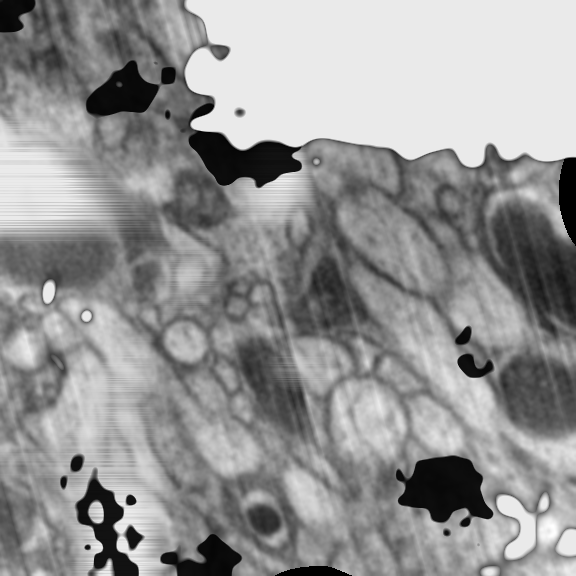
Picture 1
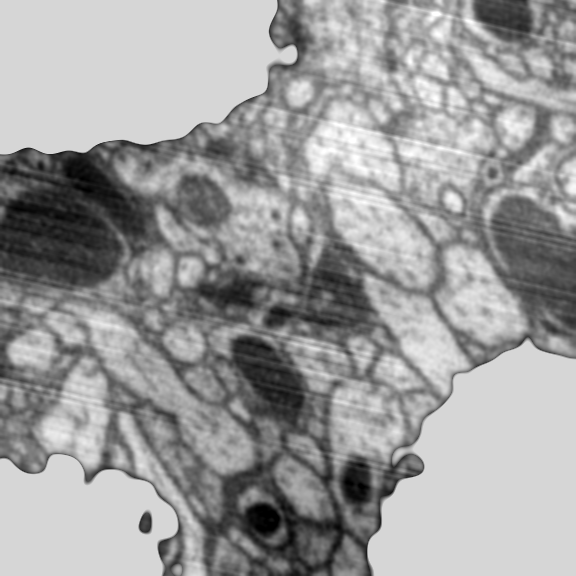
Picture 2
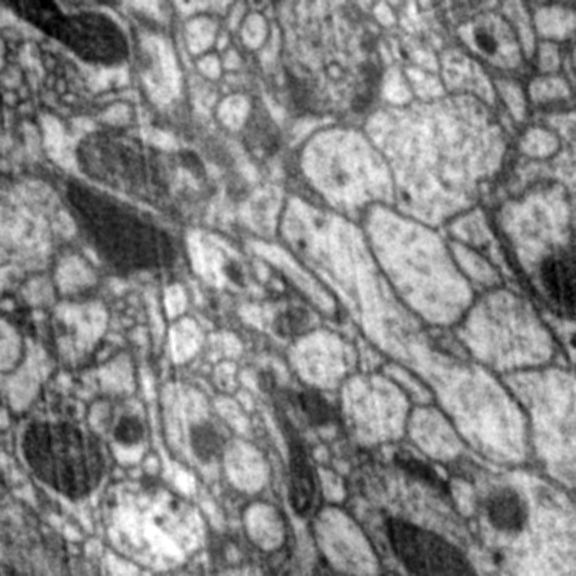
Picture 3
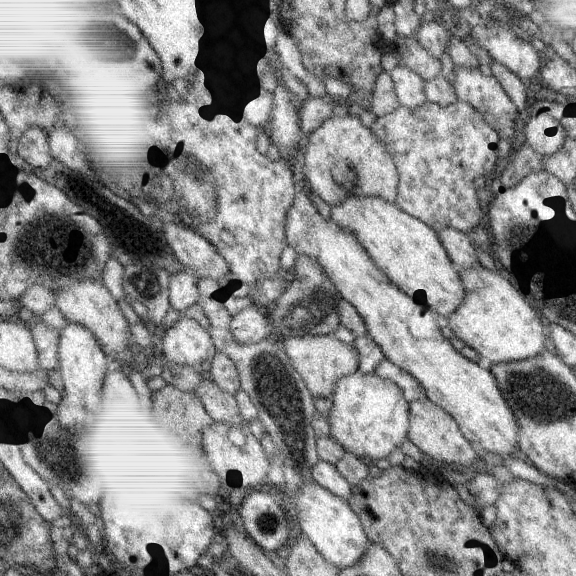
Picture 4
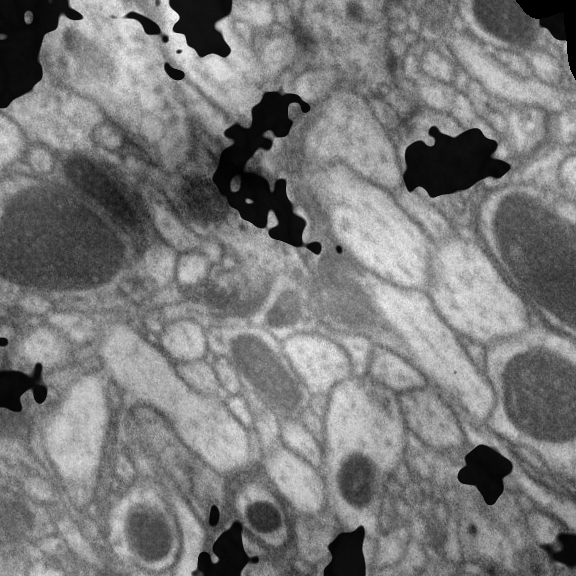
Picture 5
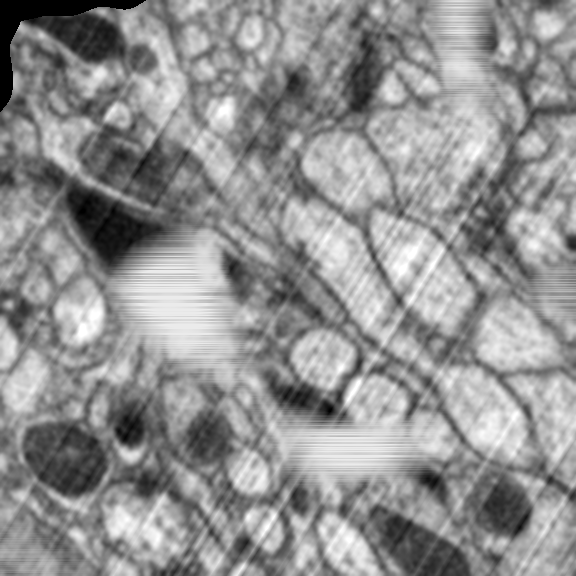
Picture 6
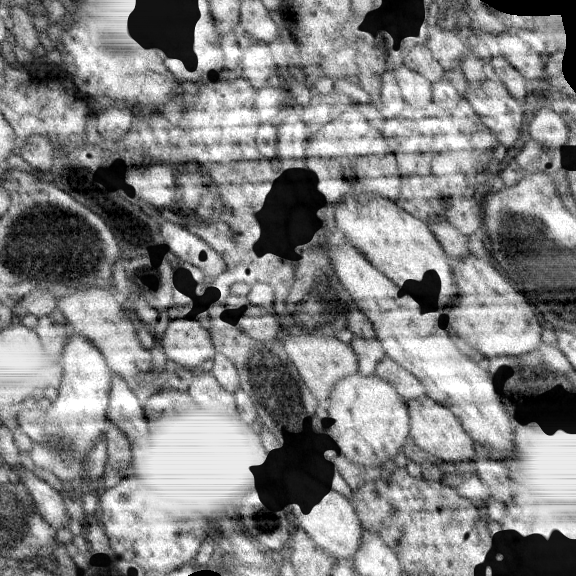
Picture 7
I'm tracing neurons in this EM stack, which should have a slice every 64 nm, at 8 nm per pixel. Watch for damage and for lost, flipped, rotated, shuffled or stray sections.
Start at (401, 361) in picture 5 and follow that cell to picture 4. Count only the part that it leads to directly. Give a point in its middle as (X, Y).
(412, 389)

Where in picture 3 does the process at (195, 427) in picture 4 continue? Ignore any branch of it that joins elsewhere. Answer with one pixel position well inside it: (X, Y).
(194, 435)

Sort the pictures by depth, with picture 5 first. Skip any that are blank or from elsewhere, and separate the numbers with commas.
5, 2, 1, 7, 4, 3, 6

